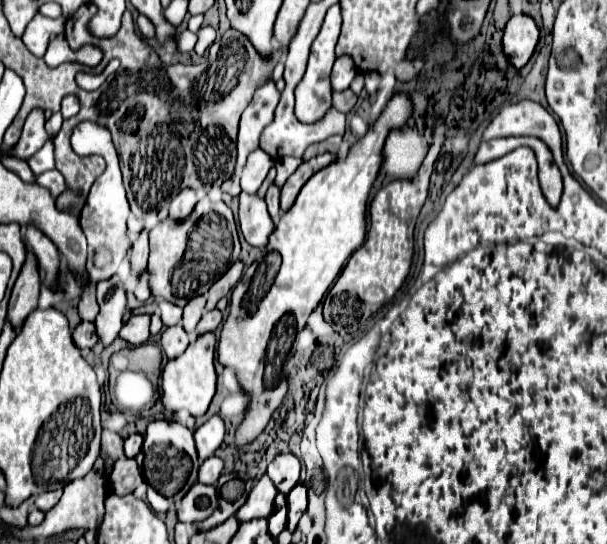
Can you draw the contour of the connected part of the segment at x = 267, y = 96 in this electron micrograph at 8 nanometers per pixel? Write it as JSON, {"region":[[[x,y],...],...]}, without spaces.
{"region":[[[269,78],[261,88],[255,90],[249,106],[245,108],[239,124],[239,136],[237,136],[237,164],[235,174],[245,166],[247,156],[259,148],[259,136],[263,128],[273,120],[275,106],[279,102],[279,92]]]}

